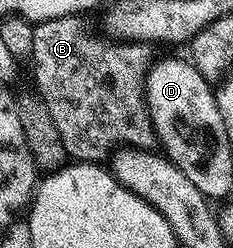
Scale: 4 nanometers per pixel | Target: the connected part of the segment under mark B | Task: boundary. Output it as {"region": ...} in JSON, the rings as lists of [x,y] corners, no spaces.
{"region":[[[65,16],[64,18],[52,18],[45,20],[39,24],[34,24],[34,33],[32,34],[32,52],[29,59],[34,62],[34,84],[38,87],[38,96],[41,107],[48,110],[48,114],[52,118],[52,122],[56,122],[56,131],[60,133],[60,142],[64,142],[64,150],[67,157],[74,162],[102,162],[111,155],[112,149],[115,147],[114,140],[122,140],[123,145],[133,148],[153,149],[156,144],[154,127],[150,121],[150,112],[146,108],[146,95],[144,93],[144,83],[146,81],[146,73],[152,62],[152,55],[145,43],[142,42],[115,42],[110,38],[101,38],[92,36],[88,29],[81,24],[78,16]]]}

